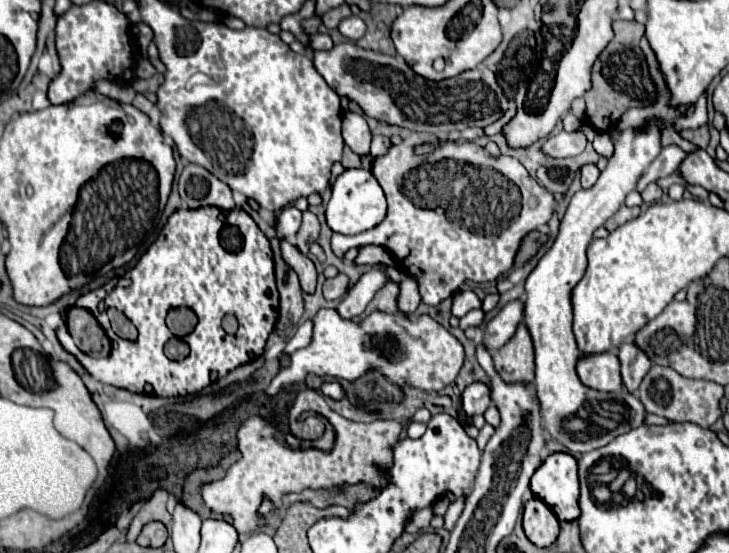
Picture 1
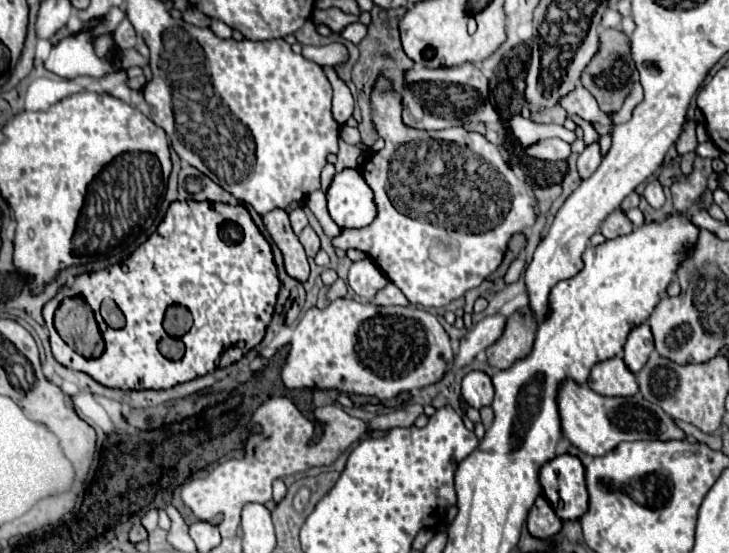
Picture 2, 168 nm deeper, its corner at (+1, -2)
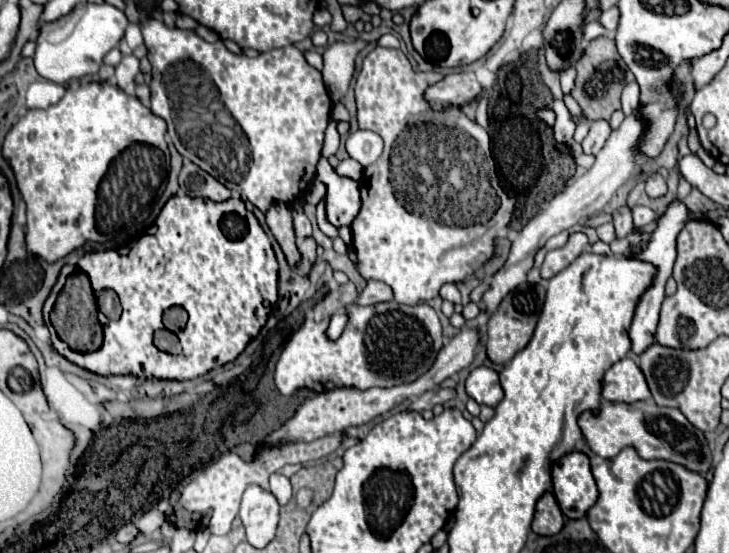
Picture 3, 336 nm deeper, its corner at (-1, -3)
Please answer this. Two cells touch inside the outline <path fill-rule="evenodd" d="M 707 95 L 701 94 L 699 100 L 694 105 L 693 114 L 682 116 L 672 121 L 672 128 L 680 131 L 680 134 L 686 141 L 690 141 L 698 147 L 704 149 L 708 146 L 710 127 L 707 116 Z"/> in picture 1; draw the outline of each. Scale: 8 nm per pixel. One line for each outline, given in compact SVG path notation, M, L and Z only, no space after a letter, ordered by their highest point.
M701 94L699 100L694 105L693 114L682 116L672 121L672 128L676 131L687 129L698 129L702 125L707 125L709 116L707 116L707 95Z
M709 124L702 125L702 127L698 127L698 129L687 129L681 130L680 134L686 141L690 141L698 147L698 149L704 149L708 146L709 143L709 135L710 129Z

